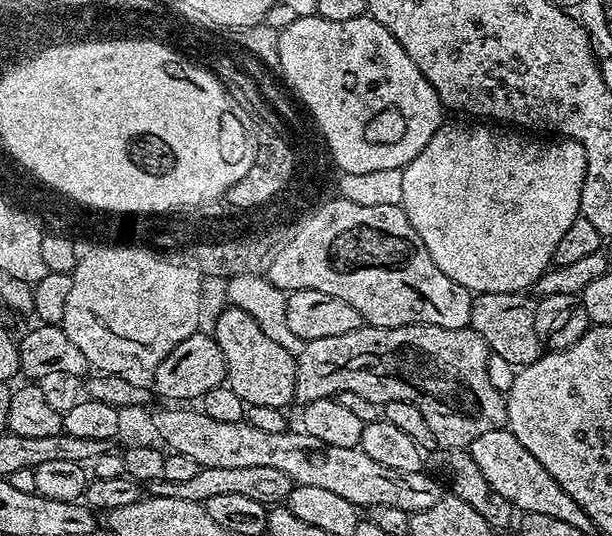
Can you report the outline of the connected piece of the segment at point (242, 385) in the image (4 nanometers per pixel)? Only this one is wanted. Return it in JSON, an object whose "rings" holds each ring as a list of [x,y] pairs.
{"rings":[[[226,307],[217,317],[217,322],[211,328],[211,336],[217,340],[223,351],[225,360],[225,375],[227,384],[233,388],[235,395],[243,399],[246,405],[262,405],[263,407],[275,407],[276,409],[288,406],[288,401],[294,400],[295,375],[297,374],[297,358],[293,353],[287,352],[286,348],[279,347],[259,327],[259,323],[247,313],[234,307]]]}

